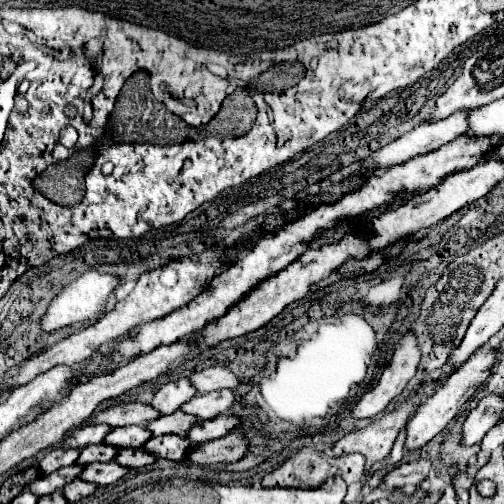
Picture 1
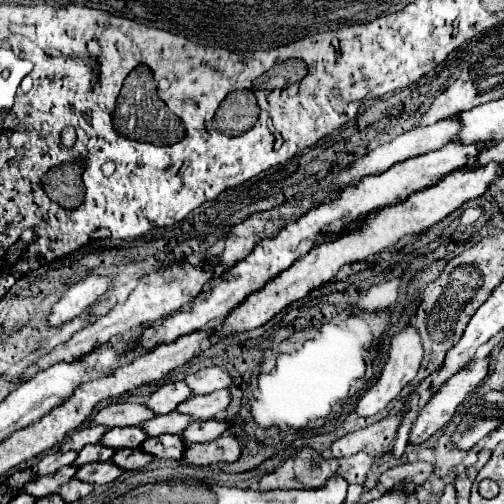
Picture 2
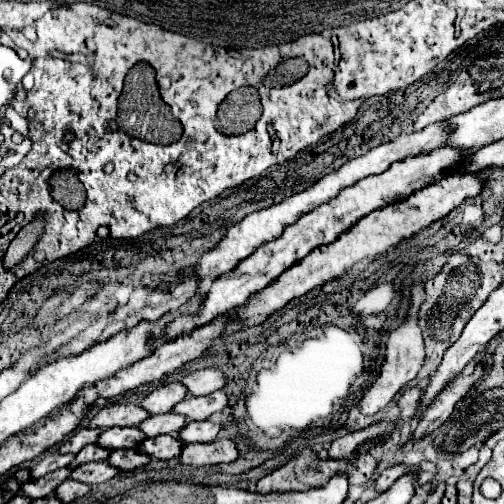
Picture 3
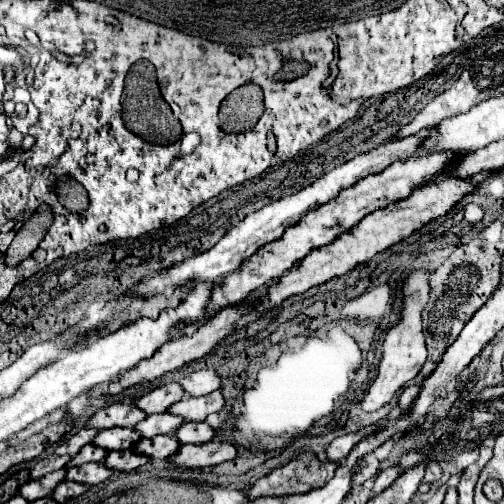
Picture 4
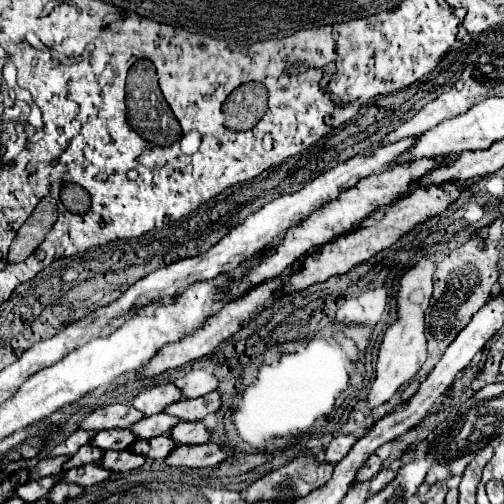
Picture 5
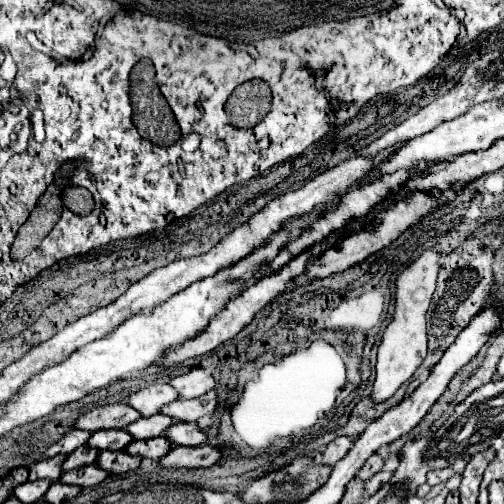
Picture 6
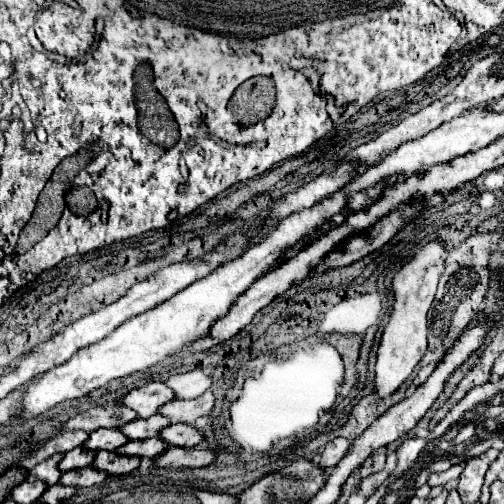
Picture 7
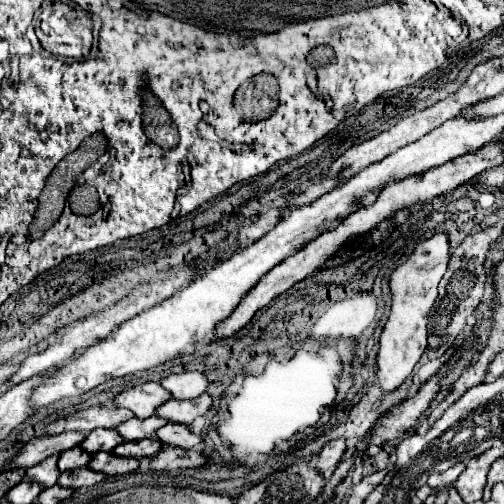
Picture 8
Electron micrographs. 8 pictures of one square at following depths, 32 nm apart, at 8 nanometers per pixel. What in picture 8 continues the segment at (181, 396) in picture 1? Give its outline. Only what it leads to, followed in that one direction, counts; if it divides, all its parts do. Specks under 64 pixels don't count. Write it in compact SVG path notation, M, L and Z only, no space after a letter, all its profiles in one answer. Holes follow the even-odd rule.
M144 382L118 392L110 402L116 408L128 408L136 418L148 418L154 414L158 404L166 402L168 398L170 394L158 382Z

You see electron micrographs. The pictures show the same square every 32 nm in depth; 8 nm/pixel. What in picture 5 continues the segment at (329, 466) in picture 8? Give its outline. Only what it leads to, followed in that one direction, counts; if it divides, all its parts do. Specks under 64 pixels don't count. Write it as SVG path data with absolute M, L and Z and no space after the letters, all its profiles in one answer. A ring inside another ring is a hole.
M338 436L338 438L334 438L328 444L328 448L324 450L324 462L328 462L328 464L340 462L350 452L350 448L354 446L354 442L356 442L354 436Z

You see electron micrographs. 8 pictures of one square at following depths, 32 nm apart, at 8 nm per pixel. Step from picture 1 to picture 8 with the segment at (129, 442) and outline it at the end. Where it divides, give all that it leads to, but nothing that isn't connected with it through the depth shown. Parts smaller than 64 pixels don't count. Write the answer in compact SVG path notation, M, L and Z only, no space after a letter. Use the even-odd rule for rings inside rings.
M96 428L96 430L92 430L92 432L84 438L84 442L80 444L80 448L84 448L84 450L90 452L90 454L96 454L96 452L102 452L102 450L112 452L120 442L122 442L122 438L120 438L114 430Z

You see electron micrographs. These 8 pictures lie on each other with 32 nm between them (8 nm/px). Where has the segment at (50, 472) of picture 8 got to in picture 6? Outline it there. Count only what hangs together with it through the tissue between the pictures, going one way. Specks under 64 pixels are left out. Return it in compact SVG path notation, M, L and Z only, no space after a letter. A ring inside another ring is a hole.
M54 456L54 458L48 458L48 460L42 460L42 462L34 464L32 470L30 470L30 476L32 478L46 478L50 482L58 482L60 474L62 474L60 464L64 462L64 458L66 456Z

